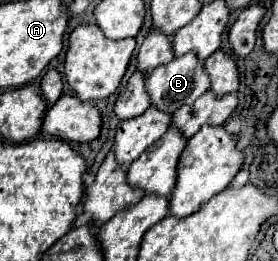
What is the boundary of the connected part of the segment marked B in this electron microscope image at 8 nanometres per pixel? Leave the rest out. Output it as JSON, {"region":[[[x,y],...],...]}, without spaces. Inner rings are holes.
{"region":[[[184,54],[158,66],[146,80],[152,104],[164,112],[176,112],[180,106],[194,102],[210,88],[204,62],[196,54]]]}

